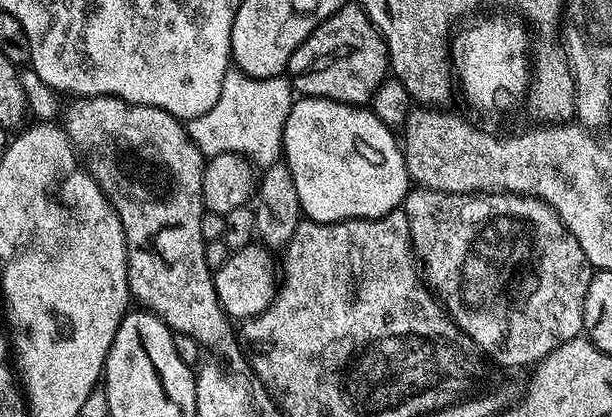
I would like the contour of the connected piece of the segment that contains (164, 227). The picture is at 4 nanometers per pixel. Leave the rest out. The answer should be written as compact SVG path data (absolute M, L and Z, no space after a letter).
M113 95L78 97L71 103L74 104L67 109L66 116L64 111L60 123L84 170L120 217L126 238L126 276L133 302L164 320L171 331L194 338L207 352L222 351L232 366L241 363L243 366L244 351L236 338L235 324L216 297L214 272L206 260L207 241L202 235L204 156L187 135L183 120L164 109L126 103Z

